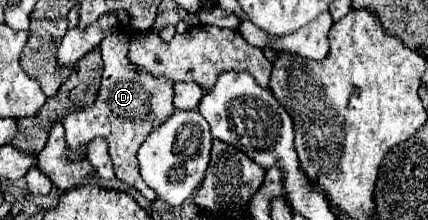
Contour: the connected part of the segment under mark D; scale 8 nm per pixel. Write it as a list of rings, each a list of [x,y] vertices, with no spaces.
[[[110,33],[100,43],[100,51],[104,59],[104,71],[102,71],[102,87],[96,103],[82,111],[72,111],[64,117],[70,157],[72,159],[82,157],[86,153],[86,145],[90,143],[90,139],[104,137],[108,141],[116,177],[132,185],[134,189],[138,189],[146,199],[154,201],[158,195],[142,181],[138,163],[136,163],[136,151],[140,149],[142,139],[146,139],[146,133],[162,125],[162,121],[166,121],[166,117],[170,117],[170,113],[174,111],[174,105],[172,105],[174,83],[170,83],[166,77],[152,77],[150,73],[132,65],[126,57],[128,39],[122,33]]]

